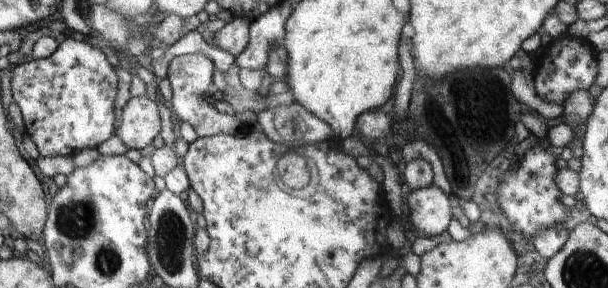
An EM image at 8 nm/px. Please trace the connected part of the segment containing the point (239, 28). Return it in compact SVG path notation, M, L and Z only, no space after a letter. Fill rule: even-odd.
M234 17L219 31L208 37L211 44L230 53L239 55L249 42L249 19Z

